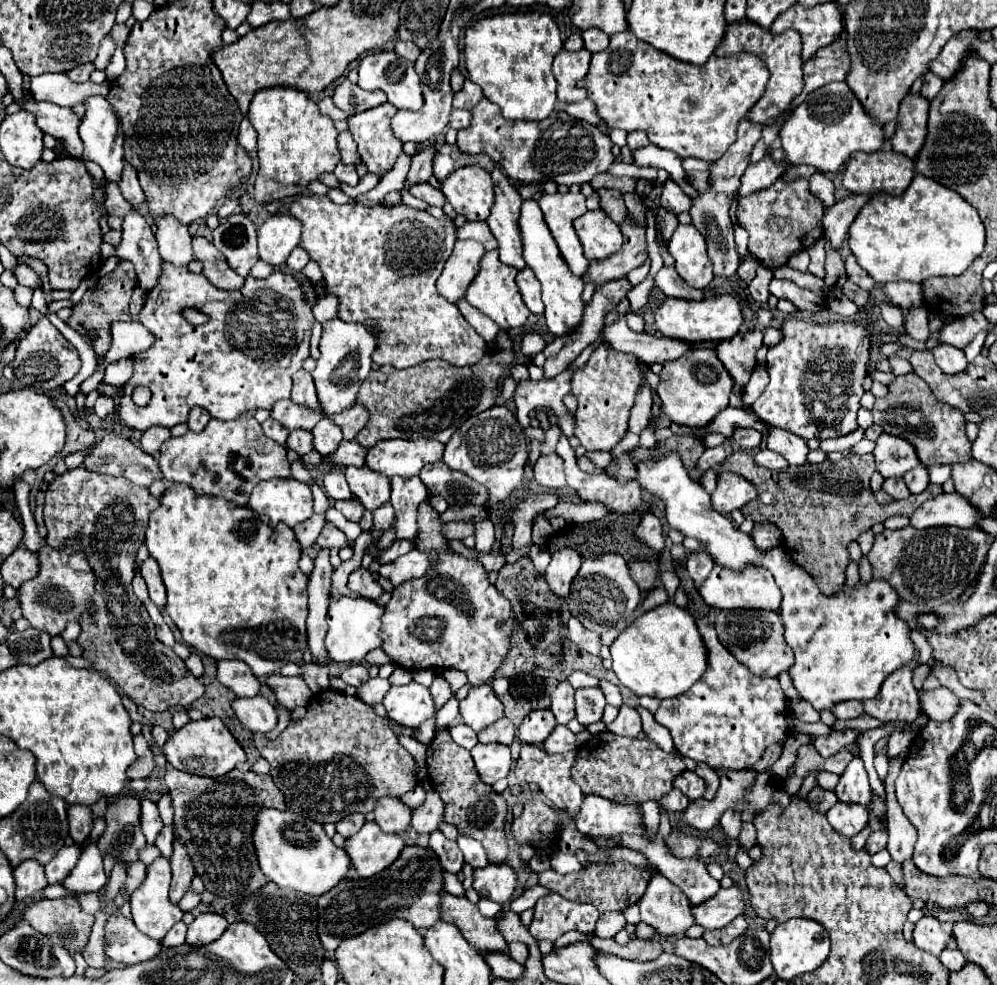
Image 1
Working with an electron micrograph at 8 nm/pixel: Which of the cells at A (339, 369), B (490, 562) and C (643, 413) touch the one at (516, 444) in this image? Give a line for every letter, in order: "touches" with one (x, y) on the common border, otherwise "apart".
A: apart
B: apart
C: apart

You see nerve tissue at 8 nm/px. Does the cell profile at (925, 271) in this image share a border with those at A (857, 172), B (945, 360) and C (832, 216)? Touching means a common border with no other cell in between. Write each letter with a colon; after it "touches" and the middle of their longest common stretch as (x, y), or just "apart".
A: touches (895, 195)
B: apart
C: touches (858, 213)

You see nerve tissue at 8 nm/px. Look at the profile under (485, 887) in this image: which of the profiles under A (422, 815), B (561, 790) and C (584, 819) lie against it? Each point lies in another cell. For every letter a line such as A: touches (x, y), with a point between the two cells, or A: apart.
A: apart
B: apart
C: apart

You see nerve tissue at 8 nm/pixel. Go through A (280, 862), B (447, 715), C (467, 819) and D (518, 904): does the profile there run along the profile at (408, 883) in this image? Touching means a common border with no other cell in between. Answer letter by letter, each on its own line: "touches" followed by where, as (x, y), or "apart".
A: touches (332, 888)
B: apart
C: apart
D: apart

